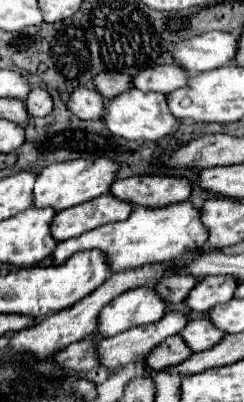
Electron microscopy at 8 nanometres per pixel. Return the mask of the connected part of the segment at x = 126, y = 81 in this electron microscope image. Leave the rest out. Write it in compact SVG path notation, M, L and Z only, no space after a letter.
M98 74L94 78L94 86L104 98L114 98L126 92L128 88L132 88L132 76L130 74Z

